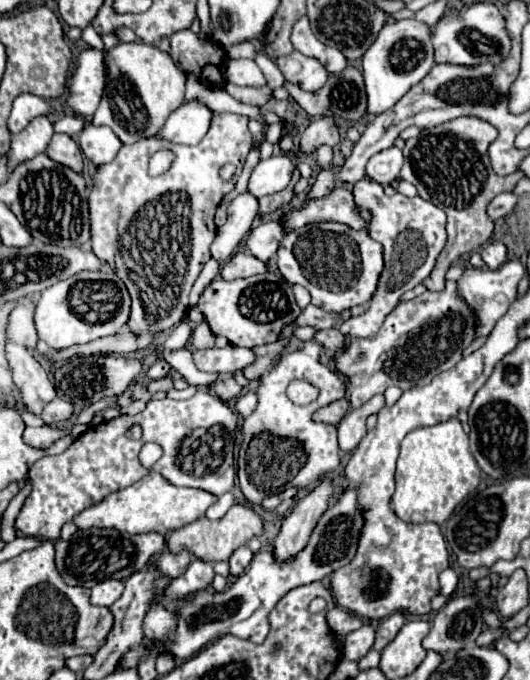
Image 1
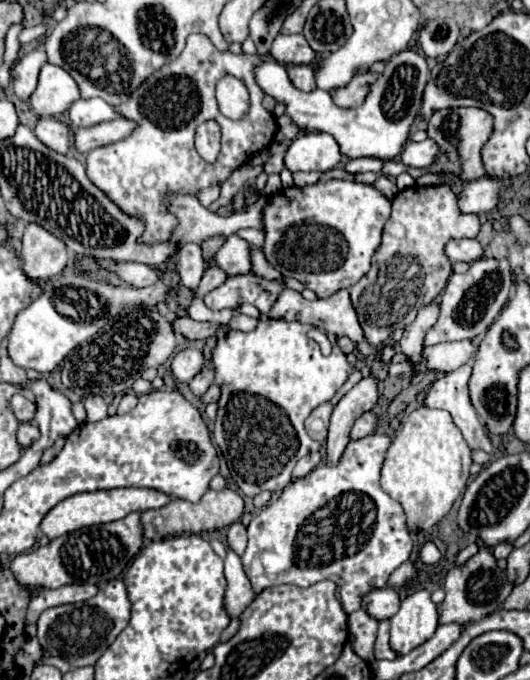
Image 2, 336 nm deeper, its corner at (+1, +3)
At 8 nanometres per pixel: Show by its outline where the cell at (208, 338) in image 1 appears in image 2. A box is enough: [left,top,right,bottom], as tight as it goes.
[190,368,214,396]

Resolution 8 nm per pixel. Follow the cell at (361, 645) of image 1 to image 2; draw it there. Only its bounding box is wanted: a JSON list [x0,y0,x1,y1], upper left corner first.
[364,588,400,622]

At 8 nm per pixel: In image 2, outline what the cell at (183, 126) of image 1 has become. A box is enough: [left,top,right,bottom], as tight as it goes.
[74,118,136,152]

